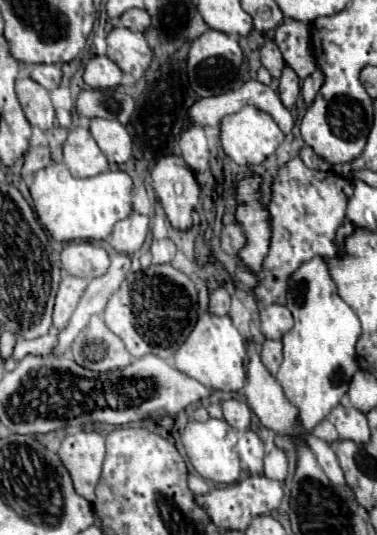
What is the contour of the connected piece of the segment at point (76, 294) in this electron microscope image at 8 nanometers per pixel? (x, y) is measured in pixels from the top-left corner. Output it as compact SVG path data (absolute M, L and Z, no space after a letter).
M64 276L60 280L60 288L56 294L56 306L54 306L54 328L56 330L68 324L86 286L88 286L88 280L76 278L76 276Z

